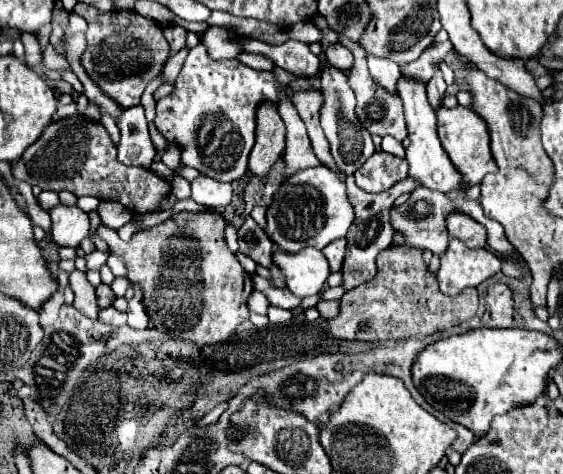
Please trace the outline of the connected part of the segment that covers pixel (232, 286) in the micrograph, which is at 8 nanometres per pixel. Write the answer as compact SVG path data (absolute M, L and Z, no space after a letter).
M216 211L204 213L178 213L170 221L156 225L146 231L136 231L130 241L122 241L116 229L104 227L102 223L92 235L104 239L114 255L118 255L128 269L128 279L140 285L144 293L144 307L150 317L150 325L172 339L188 339L196 347L208 347L226 341L236 327L248 319L246 299L254 291L252 277L242 269L236 255L224 243L224 219Z

